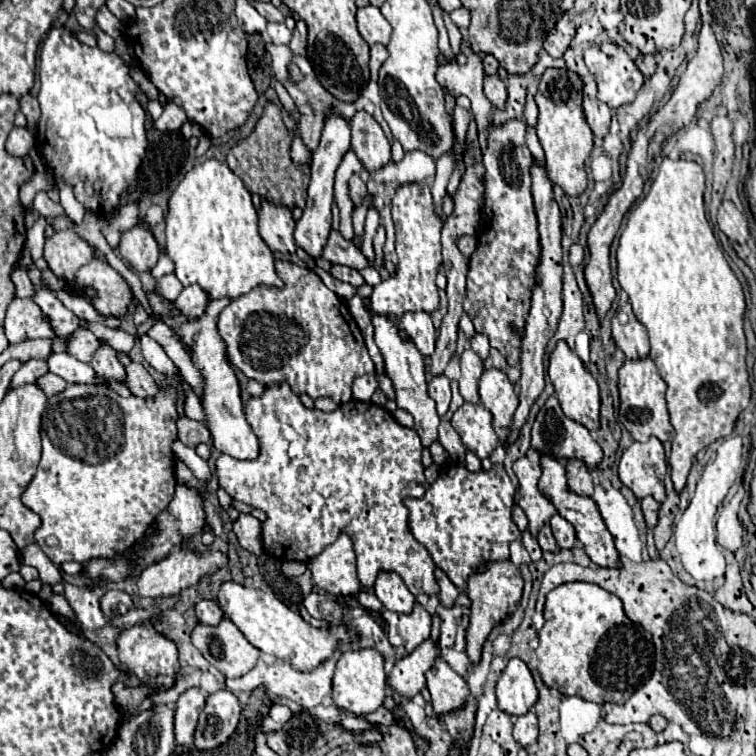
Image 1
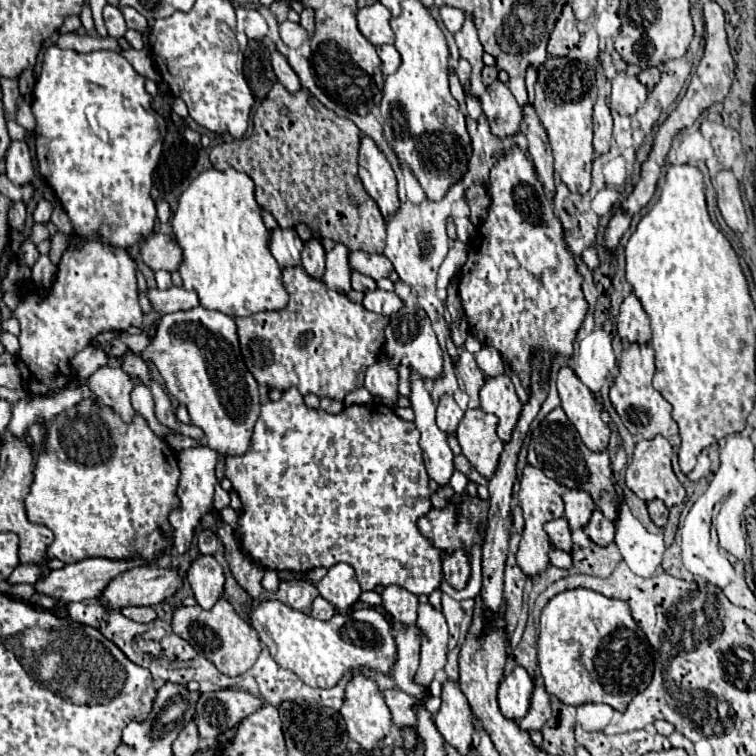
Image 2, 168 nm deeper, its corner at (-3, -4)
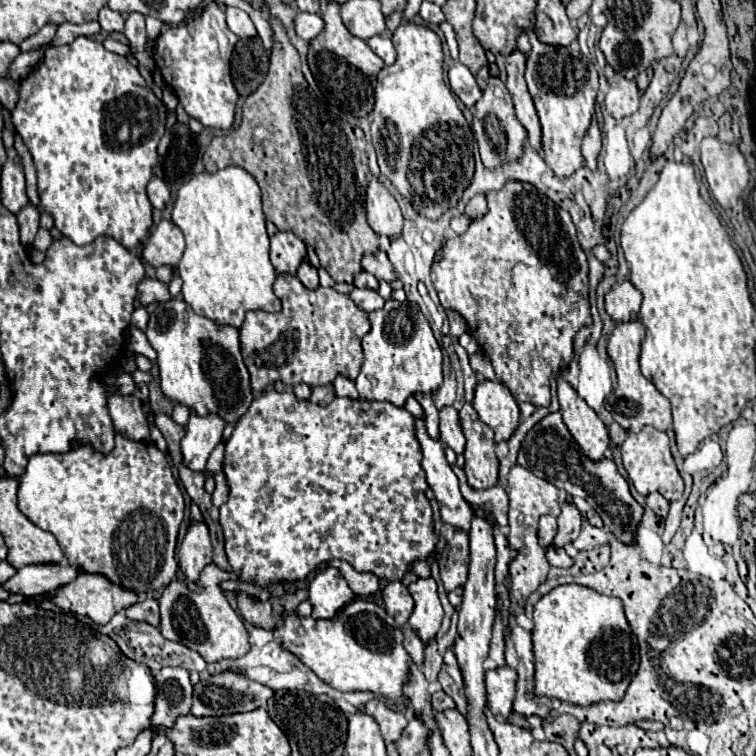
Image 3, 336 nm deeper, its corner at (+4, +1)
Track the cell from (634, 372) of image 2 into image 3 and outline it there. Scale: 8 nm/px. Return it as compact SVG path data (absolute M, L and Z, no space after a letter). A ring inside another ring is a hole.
M625 322L617 324L607 344L609 358L613 360L617 372L617 388L607 398L605 408L611 412L613 420L627 432L639 432L643 426L655 426L657 430L667 430L671 426L669 400L639 370L639 352L643 338L645 338L645 326L641 322Z

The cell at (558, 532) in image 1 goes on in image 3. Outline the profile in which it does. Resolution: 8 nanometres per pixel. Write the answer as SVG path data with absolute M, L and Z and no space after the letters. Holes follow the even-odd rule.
M541 516L541 520L539 520L539 544L543 548L551 546L555 534L557 534L557 518Z

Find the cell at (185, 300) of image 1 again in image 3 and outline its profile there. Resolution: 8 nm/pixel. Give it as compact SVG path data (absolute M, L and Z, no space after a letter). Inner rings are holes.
M151 278L141 280L137 298L139 298L141 306L147 306L151 302L169 302L169 300L173 300L173 296L169 294L167 284L163 284L159 280L151 280Z

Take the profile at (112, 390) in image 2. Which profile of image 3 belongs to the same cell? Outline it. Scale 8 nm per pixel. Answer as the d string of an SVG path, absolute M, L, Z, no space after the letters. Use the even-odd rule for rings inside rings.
M109 394L109 412L115 430L125 438L149 440L149 428L141 410L141 402L135 396Z

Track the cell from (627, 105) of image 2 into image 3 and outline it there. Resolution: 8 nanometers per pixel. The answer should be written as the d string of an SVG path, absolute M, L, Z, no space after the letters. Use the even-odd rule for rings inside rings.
M619 76L617 82L609 86L609 92L605 96L605 108L615 120L631 116L639 108L639 88L635 86L635 82Z

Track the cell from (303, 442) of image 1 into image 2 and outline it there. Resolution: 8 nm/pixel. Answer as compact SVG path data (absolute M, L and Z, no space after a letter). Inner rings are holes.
M296 387L286 389L280 401L268 401L262 405L262 413L254 425L254 433L250 439L250 449L246 455L230 455L225 458L226 471L224 475L232 481L232 489L238 493L242 501L242 513L238 517L238 527L234 531L234 537L240 541L242 553L262 565L264 569L274 569L274 571L296 571L296 573L306 573L316 567L332 567L336 563L348 563L356 571L356 579L364 591L376 589L376 587L386 587L386 585L400 585L408 589L414 595L430 595L434 589L440 587L440 551L434 547L434 543L424 537L418 531L418 519L424 517L430 509L430 489L428 489L428 473L424 467L422 459L422 449L418 445L420 433L414 423L400 419L390 407L382 403L370 403L370 405L350 405L344 407L342 413L330 415L322 409L310 409L304 405L302 395L298 393Z

